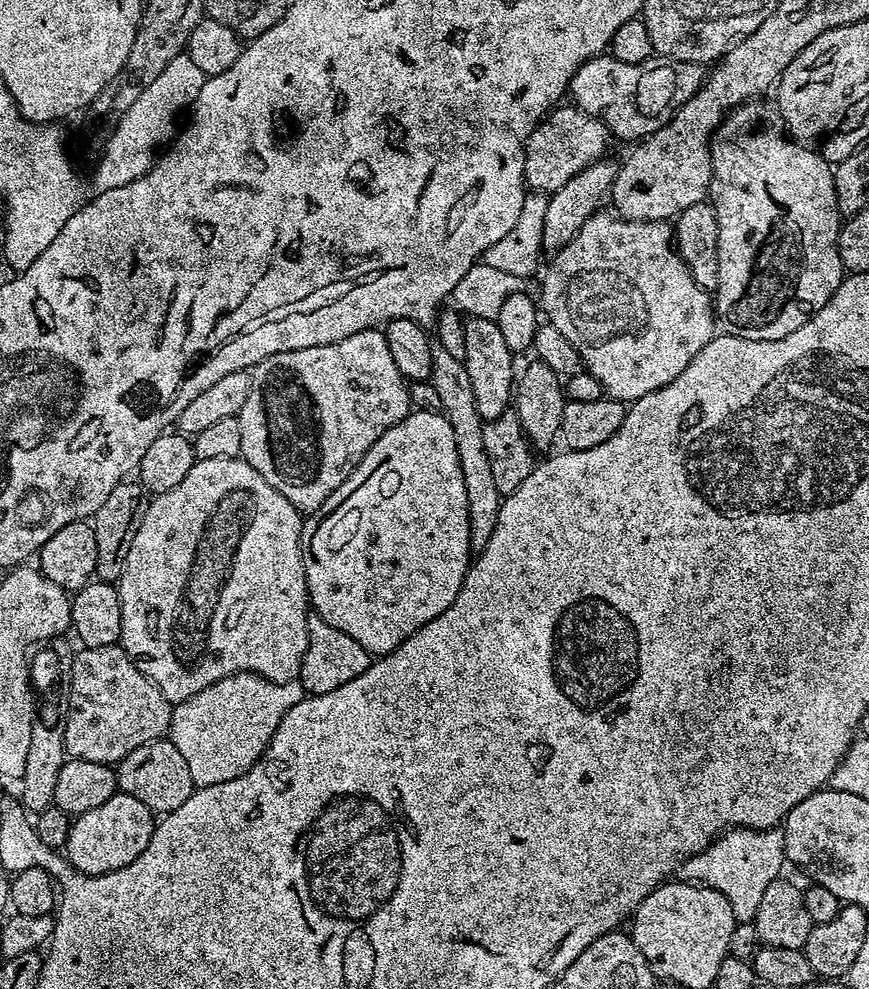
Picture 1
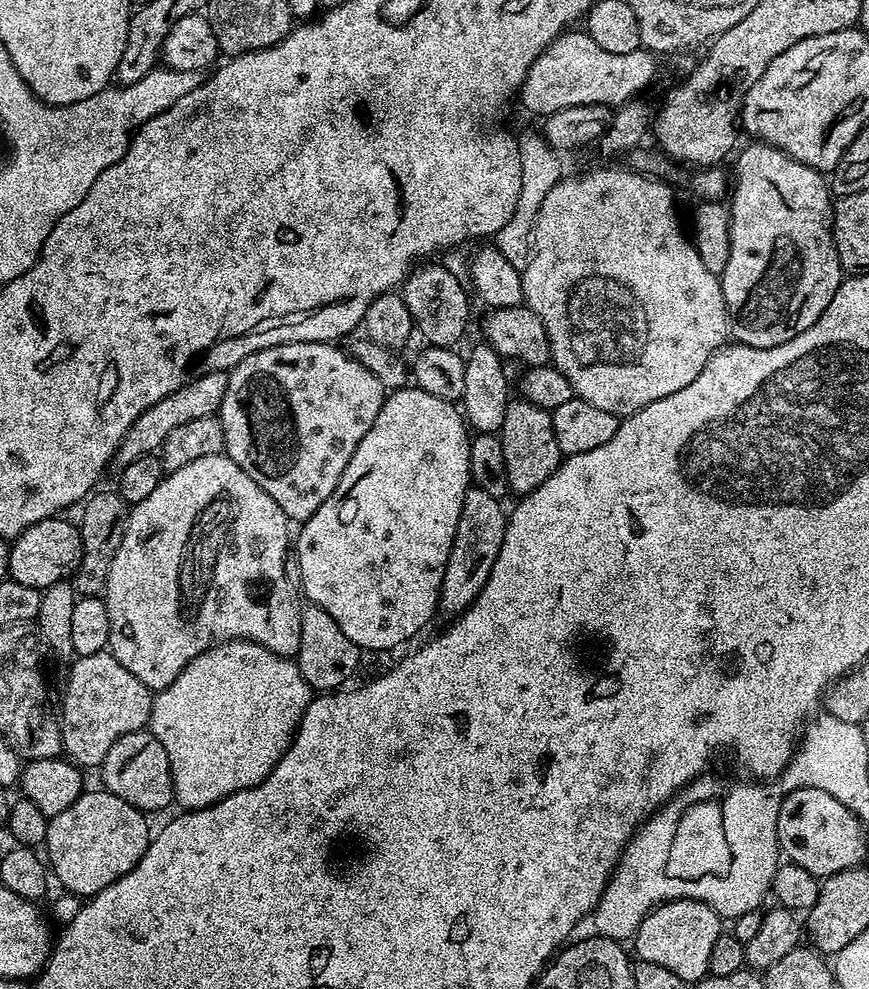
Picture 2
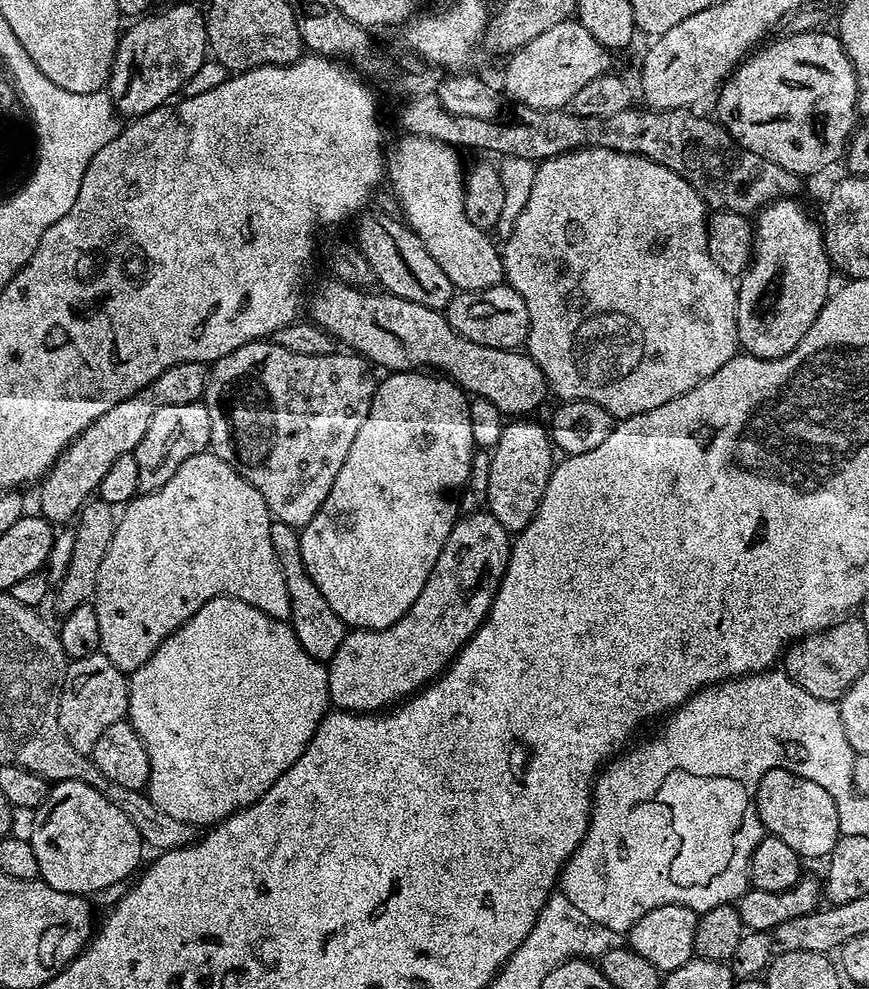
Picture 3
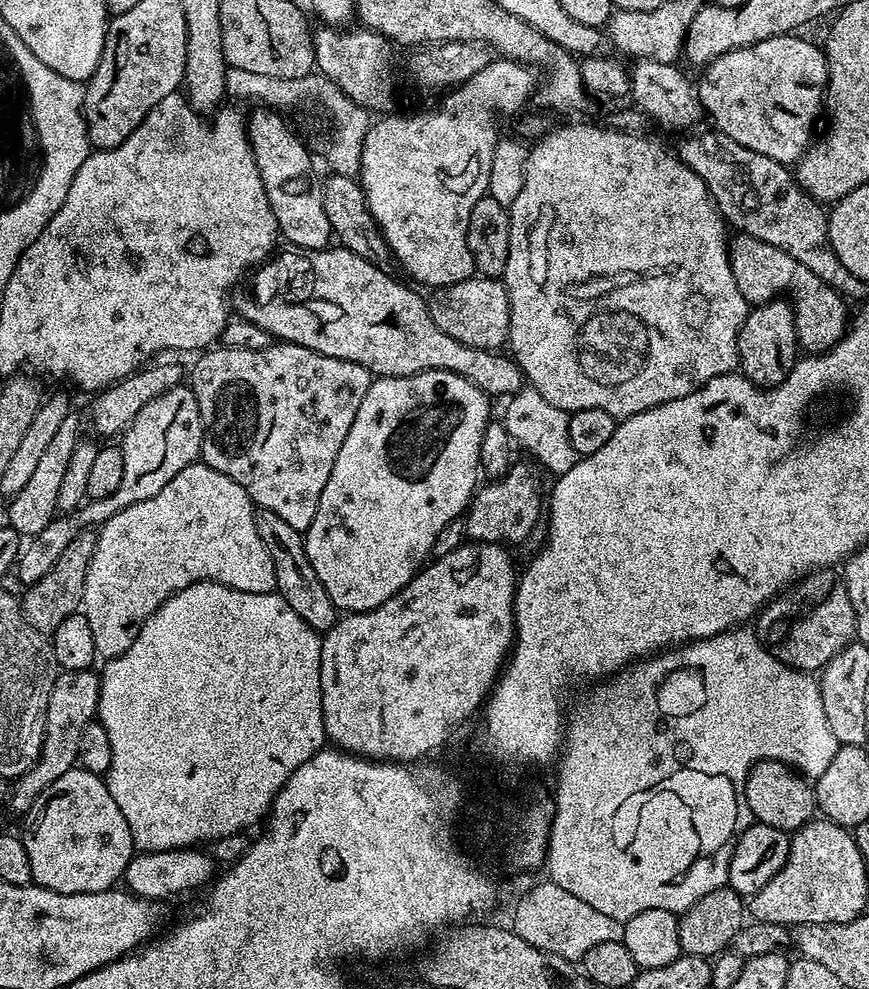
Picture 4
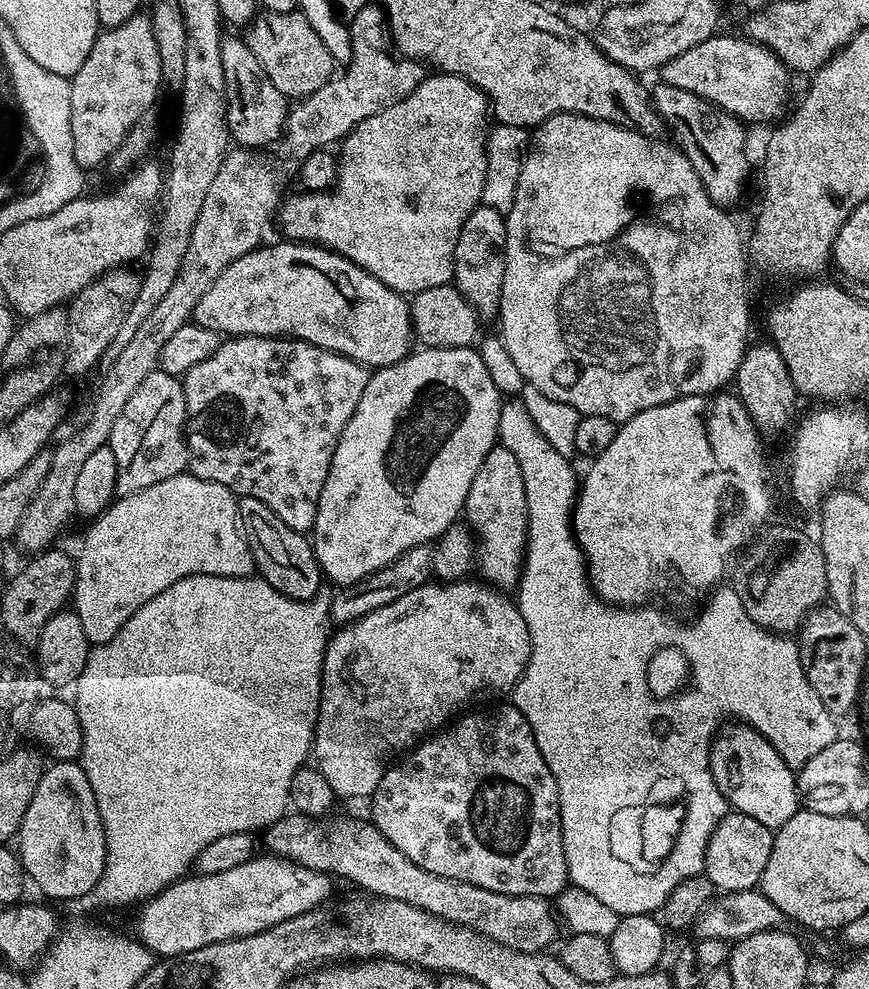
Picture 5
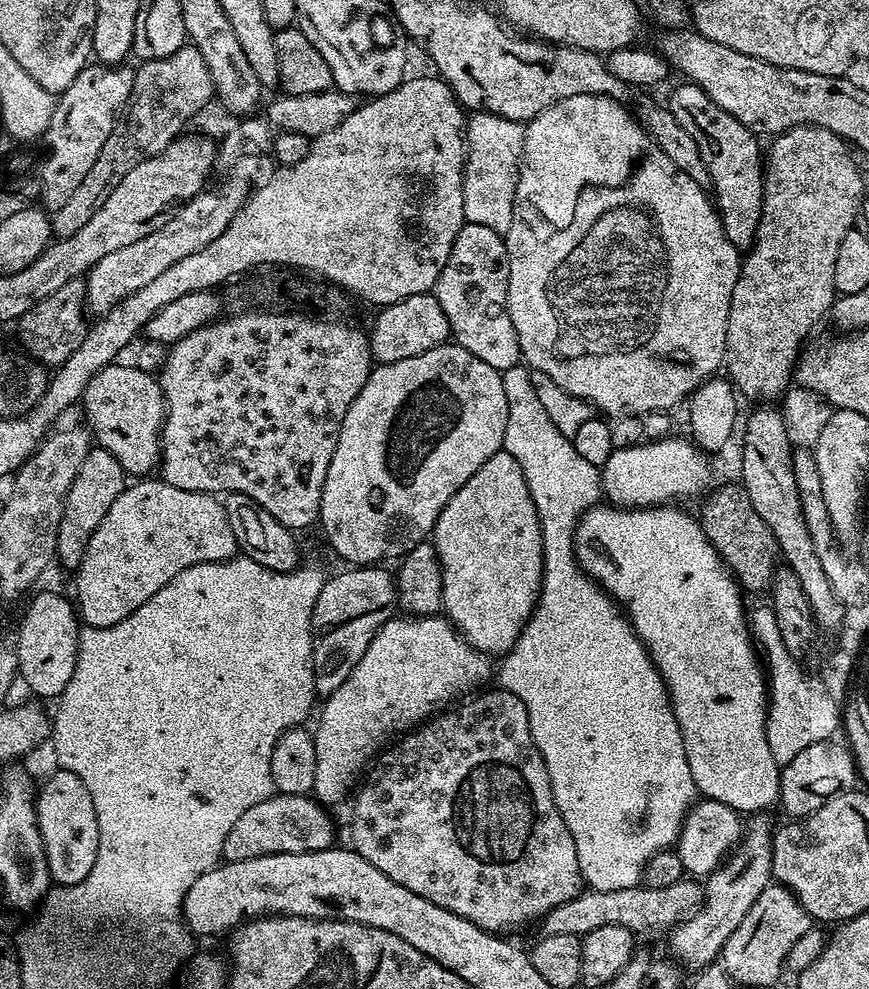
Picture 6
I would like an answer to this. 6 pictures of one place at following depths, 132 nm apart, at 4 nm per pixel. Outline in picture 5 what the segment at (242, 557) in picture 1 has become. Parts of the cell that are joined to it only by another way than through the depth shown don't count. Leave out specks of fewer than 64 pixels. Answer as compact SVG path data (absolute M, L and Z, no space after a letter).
M191 474L166 478L166 482L154 482L154 486L146 486L146 490L138 490L138 494L121 496L113 500L110 507L103 514L95 517L89 524L92 525L89 526L88 533L84 536L84 545L80 548L80 560L78 556L75 561L74 610L82 622L82 630L86 630L89 645L92 646L110 642L110 638L114 638L114 634L118 634L118 630L122 630L122 626L126 626L126 622L130 622L132 615L138 610L142 610L142 606L146 606L146 602L150 602L150 598L158 598L158 594L162 594L162 590L174 586L174 582L178 582L182 578L187 576L242 578L243 576L252 576L256 572L256 563L252 557L252 545L248 542L248 535L244 533L244 523L240 517L240 501L236 493L218 482L206 482L202 478Z

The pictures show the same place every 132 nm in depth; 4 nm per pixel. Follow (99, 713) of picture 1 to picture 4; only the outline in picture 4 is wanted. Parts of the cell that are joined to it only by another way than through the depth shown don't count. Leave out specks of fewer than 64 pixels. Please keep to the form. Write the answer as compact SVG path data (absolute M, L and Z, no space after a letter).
M61 671L56 677L54 686L50 690L48 703L48 717L44 723L44 746L40 757L36 759L35 766L23 776L15 777L7 798L7 807L12 807L20 814L31 810L32 804L54 782L54 778L62 778L77 763L80 751L82 730L87 724L93 723L97 715L96 707L100 697L100 677L95 671L83 672Z

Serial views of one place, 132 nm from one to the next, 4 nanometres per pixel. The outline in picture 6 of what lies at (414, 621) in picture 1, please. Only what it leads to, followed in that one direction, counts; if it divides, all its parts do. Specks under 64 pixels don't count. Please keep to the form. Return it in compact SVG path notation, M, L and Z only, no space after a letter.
M449 342L449 343L446 343L446 344L439 344L439 345L438 345L438 347L436 347L436 348L435 348L435 349L434 349L434 350L426 350L426 354L422 354L422 355L421 355L421 356L415 356L415 357L414 357L414 358L402 358L402 362L390 362L390 363L389 363L389 364L382 364L382 365L379 365L379 366L376 366L376 367L373 367L373 369L372 369L372 371L371 371L371 372L369 372L369 374L368 374L368 381L367 381L367 382L366 382L366 386L362 386L362 390L358 390L358 394L357 394L357 395L356 395L356 397L355 397L355 398L354 398L354 402L350 402L350 410L346 410L346 418L342 418L342 426L341 426L341 427L340 427L340 433L339 433L339 434L338 434L338 446L334 446L334 458L330 458L330 470L326 470L326 482L325 482L325 483L324 483L324 485L323 485L323 486L322 486L322 498L321 498L321 499L320 499L320 519L319 519L319 521L318 521L318 524L319 524L319 527L321 527L321 526L322 526L322 527L324 527L324 536L325 536L325 538L326 538L326 539L328 539L328 544L329 544L329 546L330 546L330 547L332 547L332 548L333 548L333 550L334 550L334 551L336 551L336 552L337 552L337 554L338 554L338 555L340 555L340 556L341 556L341 558L342 558L342 559L344 559L344 560L348 560L348 561L344 561L344 562L347 562L347 563L348 563L348 564L349 564L349 565L352 565L352 566L376 566L376 565L379 565L379 564L380 564L380 563L381 563L381 562L388 562L388 561L384 561L384 560L392 560L392 559L393 559L393 560L392 560L392 561L395 561L395 560L396 560L396 559L397 559L397 558L399 558L399 557L401 557L401 556L405 556L405 555L406 555L406 553L407 553L407 552L409 552L409 551L410 551L410 550L414 550L414 546L418 546L418 545L419 545L419 544L422 544L422 543L425 543L425 541L427 541L427 540L428 540L428 539L429 539L429 537L431 537L431 535L432 535L432 527L433 527L433 526L434 526L434 522L435 522L435 521L436 521L436 519L437 519L437 518L438 518L438 514L442 514L442 506L446 506L446 502L450 502L450 498L454 498L454 494L455 494L455 493L456 493L456 491L457 491L457 490L458 490L458 489L460 489L460 487L462 487L462 485L464 485L464 483L465 483L465 482L467 482L467 480L468 480L468 479L469 479L469 478L470 478L470 474L474 474L474 470L478 470L478 466L482 466L482 462L486 462L486 458L490 458L490 457L491 457L491 456L493 456L493 455L494 455L494 454L495 454L495 452L498 452L498 451L501 451L501 449L503 449L503 447L504 447L504 435L505 435L505 434L506 434L506 414L507 414L507 413L508 413L508 407L507 407L507 406L506 406L506 390L502 390L502 378L501 378L501 377L500 377L500 373L499 373L499 372L496 372L496 371L495 371L495 370L494 370L494 366L486 366L486 362L482 362L482 358L474 358L474 354L470 354L470 350L466 350L466 349L465 349L465 348L463 348L463 347L462 347L462 346L461 346L461 345L460 345L460 344L458 344L458 343L455 343L455 342Z

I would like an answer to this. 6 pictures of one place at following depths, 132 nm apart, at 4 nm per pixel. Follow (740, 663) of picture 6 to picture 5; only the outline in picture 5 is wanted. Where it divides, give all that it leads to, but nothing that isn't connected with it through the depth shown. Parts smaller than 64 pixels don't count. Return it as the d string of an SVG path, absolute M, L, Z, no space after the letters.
M729 723L713 739L710 750L710 774L718 790L735 811L750 818L758 818L758 822L762 822L762 826L767 828L781 828L783 824L790 822L790 818L794 818L794 814L801 807L797 792L797 773L785 762L782 754L778 754L778 750L774 750L774 746L770 746L770 742L766 742L766 738L762 738L762 734L758 734L758 730L754 730L749 724Z

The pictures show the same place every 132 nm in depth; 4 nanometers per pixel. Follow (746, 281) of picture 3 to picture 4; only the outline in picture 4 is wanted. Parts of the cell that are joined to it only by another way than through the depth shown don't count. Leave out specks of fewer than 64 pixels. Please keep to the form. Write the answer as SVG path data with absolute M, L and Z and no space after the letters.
M777 298L755 305L740 327L738 334L739 371L751 384L775 386L788 377L798 359L796 319L787 299Z

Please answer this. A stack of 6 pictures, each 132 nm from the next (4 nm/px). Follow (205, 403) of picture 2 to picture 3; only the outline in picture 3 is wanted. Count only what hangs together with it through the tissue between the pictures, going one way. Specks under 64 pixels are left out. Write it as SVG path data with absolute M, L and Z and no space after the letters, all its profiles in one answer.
M182 362L178 366L170 366L161 376L154 378L151 384L147 384L130 398L118 402L118 406L106 410L102 418L95 420L82 435L68 445L68 449L58 457L54 466L48 469L43 480L39 481L39 515L53 525L67 525L99 489L110 466L114 466L114 462L118 462L122 454L135 453L138 442L142 442L146 428L150 426L150 418L154 418L159 408L194 402L203 397L208 385L209 371L209 365L198 362Z

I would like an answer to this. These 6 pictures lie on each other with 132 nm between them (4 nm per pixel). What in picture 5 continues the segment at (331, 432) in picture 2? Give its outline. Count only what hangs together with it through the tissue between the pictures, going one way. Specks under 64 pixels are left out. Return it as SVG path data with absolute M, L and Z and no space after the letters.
M238 336L225 339L215 354L206 358L205 361L198 362L196 366L183 375L182 383L189 409L220 408L216 420L228 427L228 440L220 440L217 444L200 444L204 440L203 434L196 432L192 436L191 433L192 445L188 450L187 471L206 482L218 482L222 486L226 486L230 491L235 492L237 497L258 498L258 502L270 506L270 510L274 510L274 514L278 514L278 518L282 518L282 522L286 522L286 526L290 526L296 532L307 533L316 522L318 498L322 494L322 486L326 486L326 474L330 474L330 462L334 458L338 438L342 438L342 430L346 430L346 422L350 422L354 410L358 410L358 398L362 398L362 390L366 390L369 375L369 369L365 365L354 362L337 352L331 352L301 340L275 336Z

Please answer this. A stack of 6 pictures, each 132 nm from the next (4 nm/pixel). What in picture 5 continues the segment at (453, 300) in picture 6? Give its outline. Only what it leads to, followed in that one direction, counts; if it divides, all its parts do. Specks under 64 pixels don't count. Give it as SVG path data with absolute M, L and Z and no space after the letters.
M475 208L458 234L458 246L454 246L454 286L466 298L477 316L495 317L500 311L502 278L506 270L506 216L505 213L485 208Z

